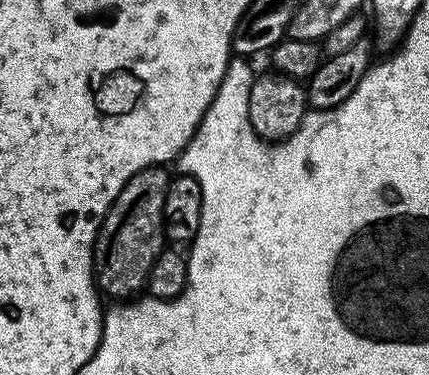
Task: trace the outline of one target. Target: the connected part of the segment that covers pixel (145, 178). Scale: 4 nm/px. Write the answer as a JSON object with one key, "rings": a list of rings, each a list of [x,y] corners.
{"rings":[[[156,166],[133,174],[111,203],[95,239],[95,282],[104,297],[115,296],[111,298],[123,302],[142,293],[153,262],[165,251],[163,211],[165,190],[169,190],[171,181],[167,171]]]}

